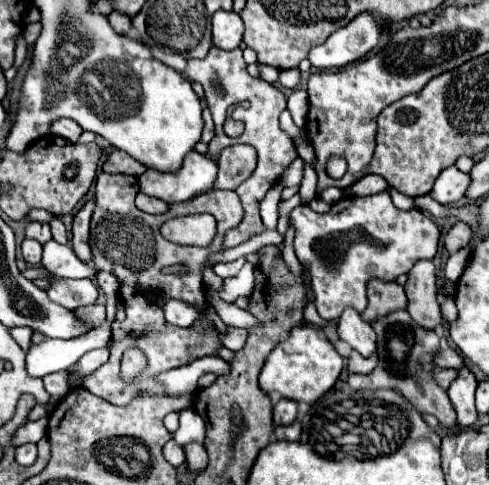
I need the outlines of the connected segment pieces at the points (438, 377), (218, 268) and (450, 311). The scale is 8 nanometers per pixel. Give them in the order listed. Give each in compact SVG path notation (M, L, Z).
M441 369L441 371L435 371L435 383L441 385L441 389L449 389L449 383L453 381L453 377L457 375L457 371L451 371L451 369Z
M243 256L233 262L225 264L218 263L213 267L213 271L223 279L233 277L239 272L239 270L243 267L246 261L246 257Z
M447 297L443 303L441 303L441 315L445 321L455 321L457 319L457 307L455 307L455 301L453 297Z

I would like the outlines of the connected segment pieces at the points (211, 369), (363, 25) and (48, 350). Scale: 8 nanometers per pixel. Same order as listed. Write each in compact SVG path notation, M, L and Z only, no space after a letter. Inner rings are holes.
M203 357L183 367L171 369L169 373L159 375L159 379L167 387L167 395L183 395L197 389L197 381L201 375L205 373L223 375L227 373L227 369L229 369L229 363L223 361L221 357Z
M359 13L349 25L331 33L331 37L309 51L309 61L317 69L341 69L365 57L381 39L383 27L373 13Z
M111 322L105 323L99 329L85 333L75 339L45 339L39 345L31 345L27 353L27 373L31 377L45 377L55 371L63 371L71 367L83 353L105 347L112 336Z

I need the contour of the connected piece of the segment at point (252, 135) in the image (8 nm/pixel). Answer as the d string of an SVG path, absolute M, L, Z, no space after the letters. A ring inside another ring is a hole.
M213 46L205 59L189 59L187 61L187 69L185 73L199 81L205 89L205 101L213 113L213 121L215 121L215 137L213 141L209 143L209 157L211 159L217 159L219 157L219 151L225 147L225 145L235 145L235 143L247 143L251 147L255 147L257 151L257 157L259 157L259 163L257 163L257 169L255 173L251 175L251 181L245 181L243 185L237 187L237 195L241 197L241 203L243 203L243 209L245 209L245 217L243 221L239 223L237 229L231 229L225 237L225 247L237 247L241 243L245 243L247 239L251 239L253 235L261 233L265 227L263 227L263 221L261 221L261 215L259 215L259 201L265 197L265 193L277 185L277 181L281 181L283 173L289 169L291 161L297 157L297 149L295 149L295 143L281 131L279 127L279 115L281 111L285 109L285 95L281 89L277 89L275 85L269 85L261 79L255 79L247 73L247 63L243 58L243 51L237 47L231 51L219 51ZM241 101L249 101L251 107L247 109L247 121L245 121L245 131L241 137L227 137L223 133L223 123L225 123L225 113L231 105L235 103L241 103Z

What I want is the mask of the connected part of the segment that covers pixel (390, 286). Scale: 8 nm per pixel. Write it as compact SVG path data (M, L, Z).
M371 281L369 283L369 305L367 309L361 313L363 321L373 323L379 321L379 317L385 317L387 313L399 311L399 309L407 309L407 297L401 285L393 283L383 283L383 281Z

